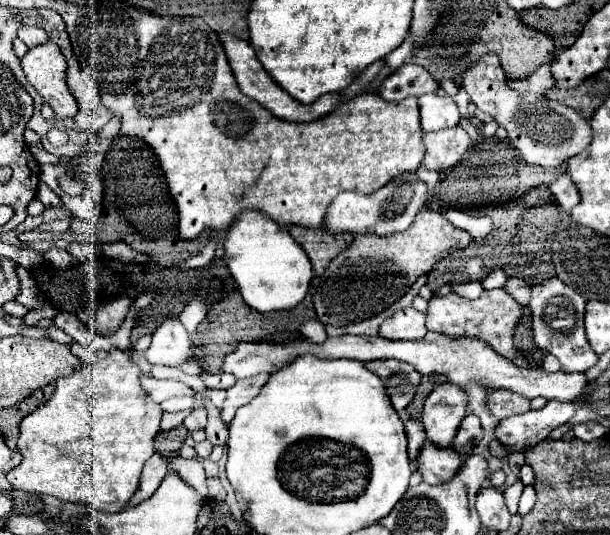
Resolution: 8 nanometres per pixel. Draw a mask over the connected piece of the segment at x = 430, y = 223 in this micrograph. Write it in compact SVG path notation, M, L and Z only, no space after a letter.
M422 209L408 231L384 237L356 235L354 243L330 263L316 285L314 307L318 321L324 325L350 325L386 311L420 275L430 273L440 259L444 259L450 251L468 247L470 241L470 233L456 229L432 209Z

